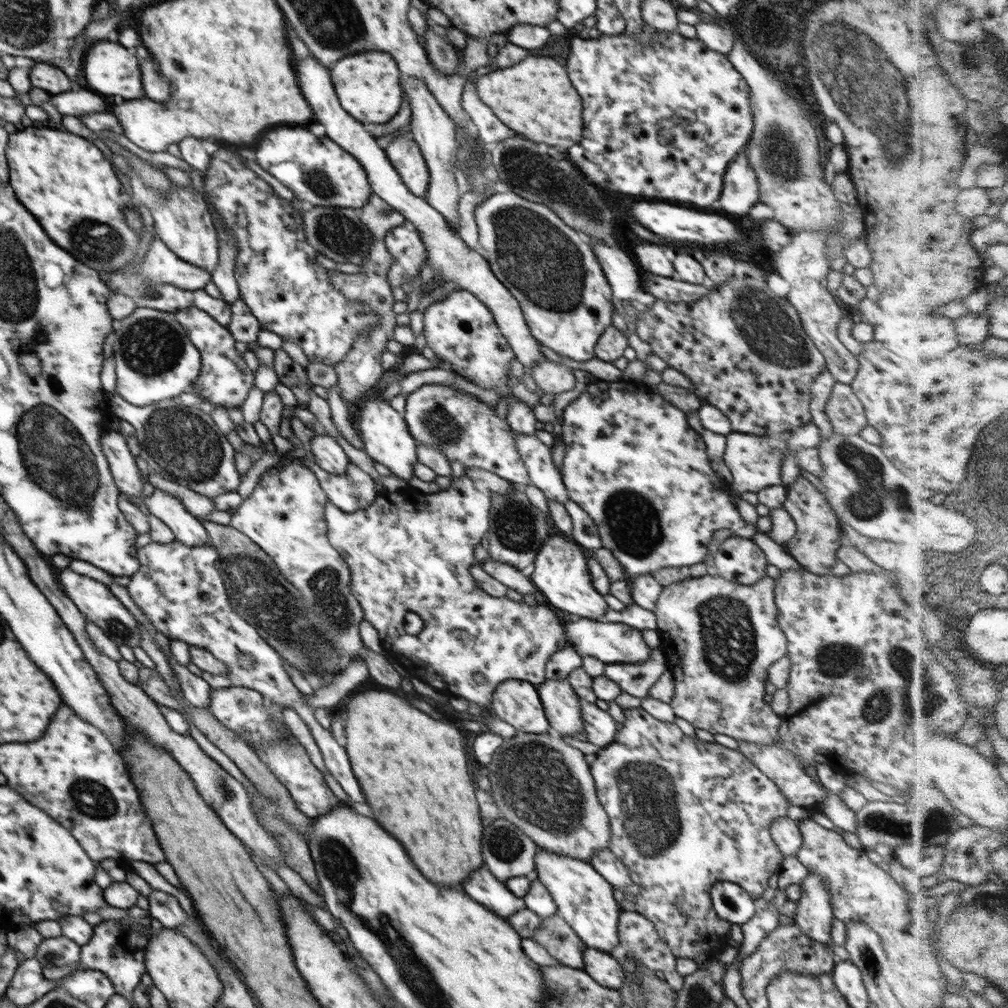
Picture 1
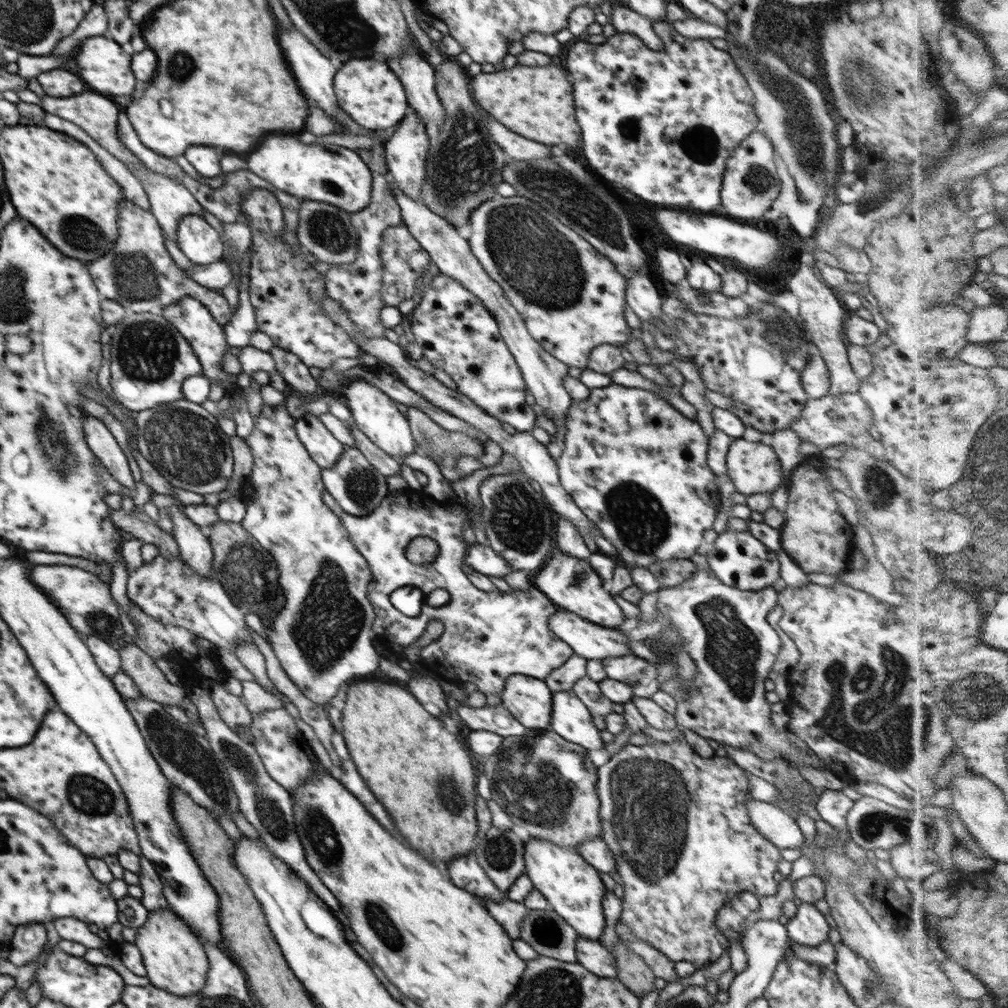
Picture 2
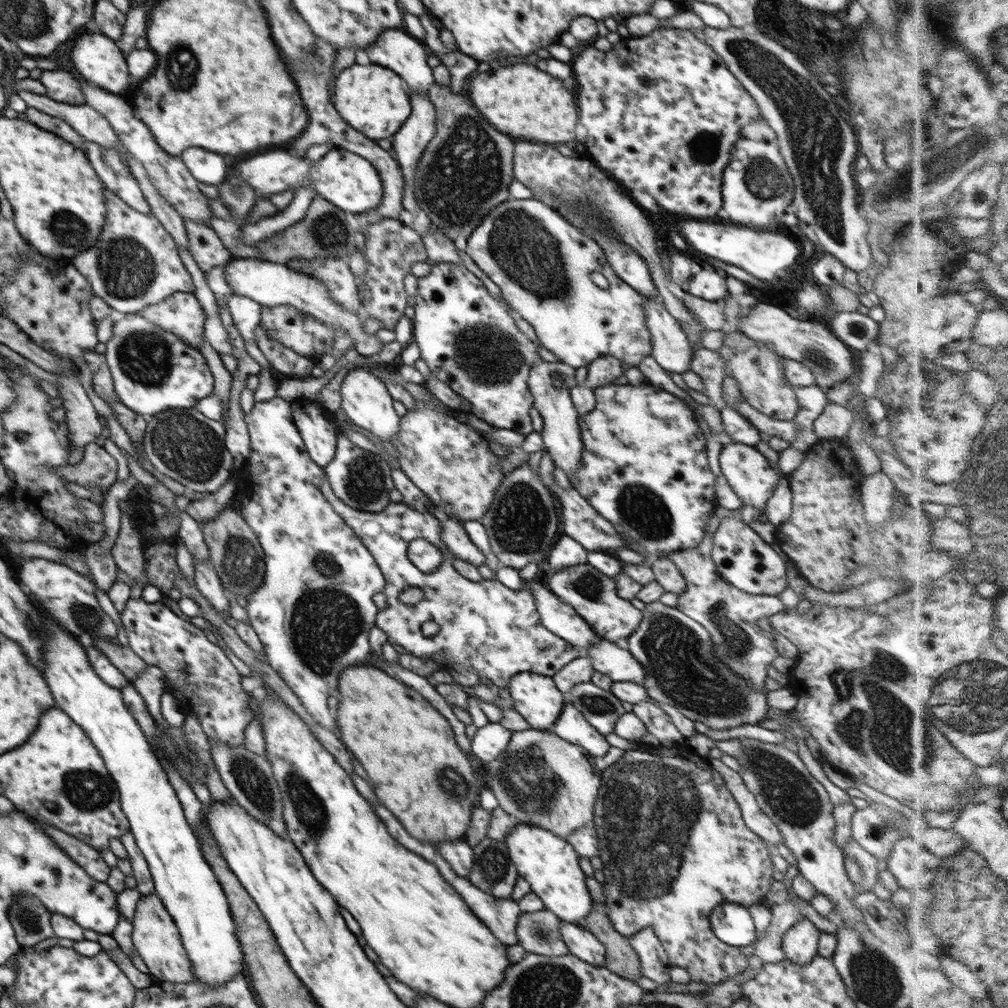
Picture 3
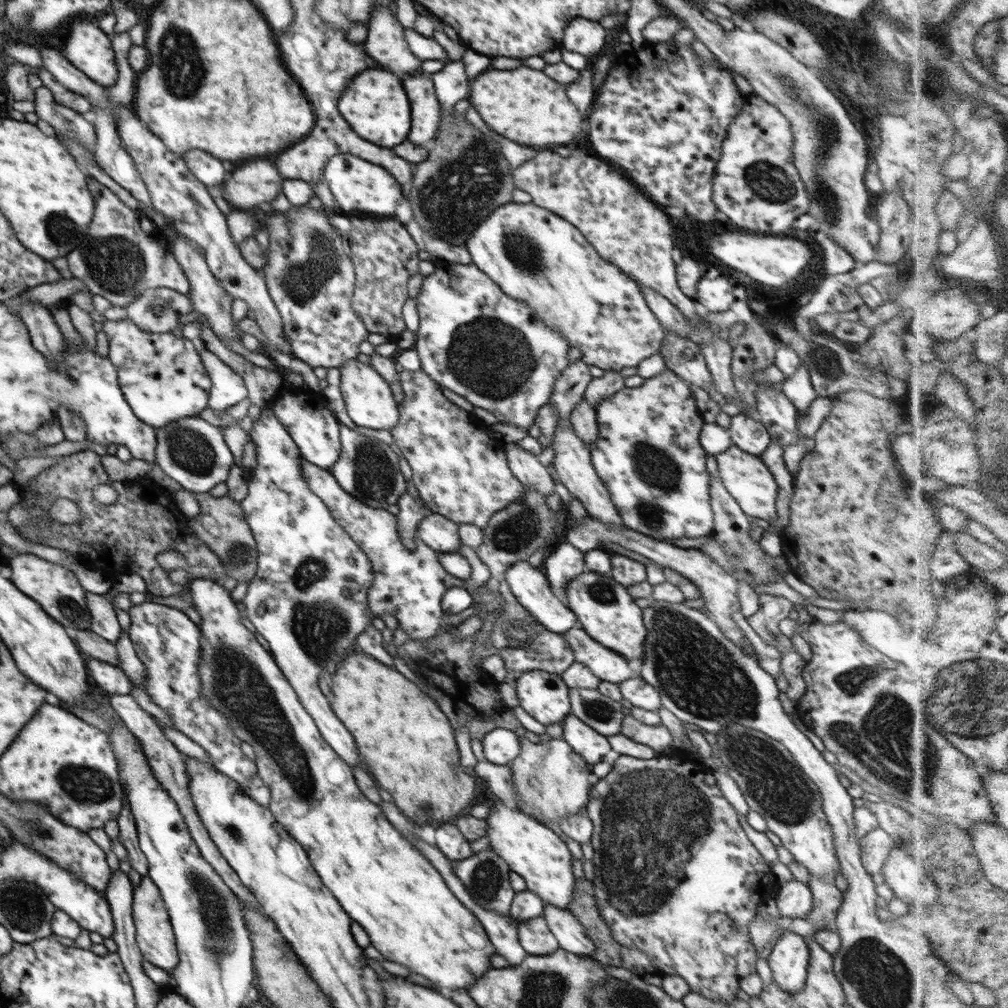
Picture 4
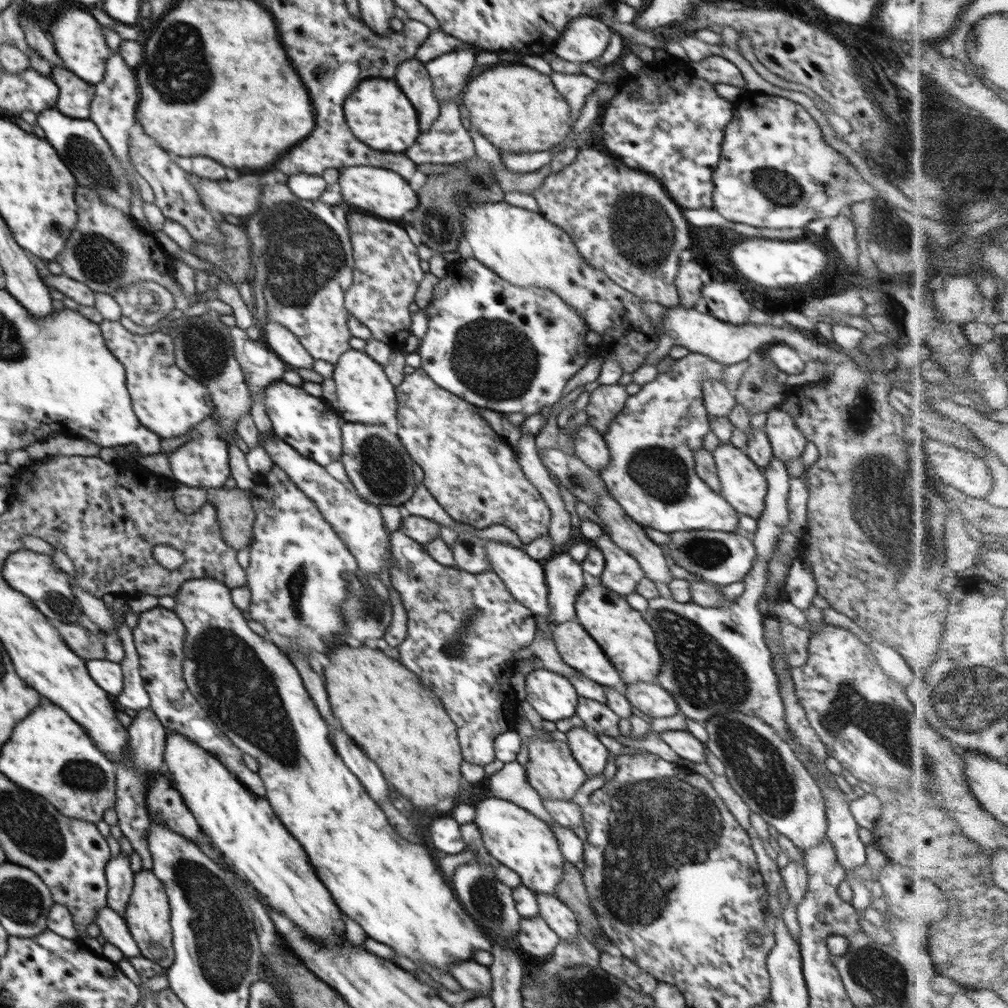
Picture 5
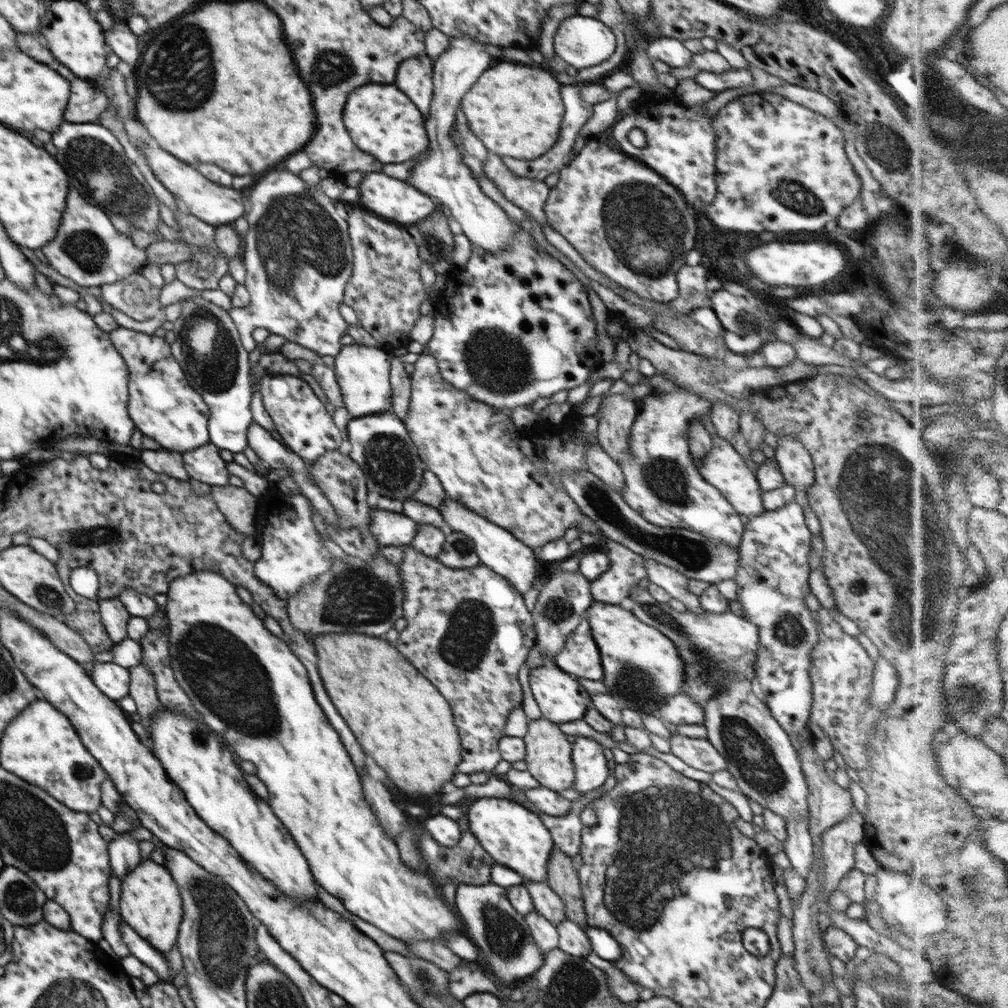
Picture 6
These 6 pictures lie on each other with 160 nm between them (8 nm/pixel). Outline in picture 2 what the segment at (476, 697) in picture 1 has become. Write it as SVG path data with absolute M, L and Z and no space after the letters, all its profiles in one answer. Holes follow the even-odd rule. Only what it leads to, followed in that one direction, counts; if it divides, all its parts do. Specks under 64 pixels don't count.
M410 487L404 492L389 493L380 504L366 516L354 516L344 512L344 509L337 503L337 500L326 490L322 493L324 502L328 508L339 516L338 520L344 525L344 530L348 532L348 538L354 543L356 552L362 554L362 558L368 562L373 574L373 581L368 585L368 602L372 603L375 612L372 633L382 645L389 651L400 652L407 646L414 644L428 626L430 620L440 620L444 625L443 634L426 645L421 650L421 659L428 662L426 667L436 668L443 673L447 673L451 680L463 683L471 681L478 687L479 692L485 696L489 694L501 694L505 687L506 679L513 675L530 676L540 680L545 680L552 670L560 668L562 664L575 652L570 645L556 636L549 628L549 620L558 610L535 586L529 590L510 590L510 592L482 592L472 585L471 580L464 575L463 565L468 556L468 544L464 541L464 525L468 523L474 530L476 524L484 526L481 514L482 509L470 505L464 496L457 497L457 500L450 500L440 503L431 499L423 491L414 492ZM426 536L438 544L438 557L430 565L416 565L406 559L408 544L414 538ZM402 586L414 586L421 590L422 594L428 596L436 589L446 590L450 594L450 600L440 608L432 608L428 604L423 605L423 611L415 617L409 617L396 610L390 603L390 594Z

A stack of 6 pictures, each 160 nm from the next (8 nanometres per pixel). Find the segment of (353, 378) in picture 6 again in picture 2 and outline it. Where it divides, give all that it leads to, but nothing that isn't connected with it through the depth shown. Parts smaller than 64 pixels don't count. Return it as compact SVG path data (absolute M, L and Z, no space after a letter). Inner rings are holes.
M355 379L346 385L343 395L358 428L388 456L401 462L403 456L415 452L416 442L408 419L396 407L396 401L384 394L383 390L363 379Z

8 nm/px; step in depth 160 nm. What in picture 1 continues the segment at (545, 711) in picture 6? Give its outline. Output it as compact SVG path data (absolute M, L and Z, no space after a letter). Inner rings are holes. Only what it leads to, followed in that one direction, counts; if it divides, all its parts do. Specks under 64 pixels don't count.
M525 680L501 682L493 692L492 715L511 724L517 731L530 734L548 733L549 720L537 688Z

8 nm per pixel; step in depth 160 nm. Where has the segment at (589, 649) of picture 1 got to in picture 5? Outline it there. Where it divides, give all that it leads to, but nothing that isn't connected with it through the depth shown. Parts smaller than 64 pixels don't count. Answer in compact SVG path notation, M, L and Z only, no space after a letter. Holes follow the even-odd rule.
M486 540L486 549L488 549L486 553L488 553L488 559L490 559L490 570L502 579L502 583L508 588L514 600L530 609L534 615L544 616L551 626L555 626L555 622L553 622L553 618L549 614L548 588L542 564L538 560L530 558L524 550L515 548L508 543Z

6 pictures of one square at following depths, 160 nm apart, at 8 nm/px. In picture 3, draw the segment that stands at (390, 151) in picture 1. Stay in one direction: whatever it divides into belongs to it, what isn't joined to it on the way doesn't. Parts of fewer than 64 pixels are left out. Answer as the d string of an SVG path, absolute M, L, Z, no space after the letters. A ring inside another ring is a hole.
M409 94L411 101L410 117L402 124L402 128L398 129L392 136L393 147L397 154L397 161L400 163L402 171L402 180L404 180L403 207L412 214L412 230L415 230L421 237L426 236L431 229L431 222L426 213L418 206L414 197L414 182L415 174L418 168L418 163L422 158L423 152L426 150L428 143L436 134L436 112L435 103L432 103L427 96L423 94Z

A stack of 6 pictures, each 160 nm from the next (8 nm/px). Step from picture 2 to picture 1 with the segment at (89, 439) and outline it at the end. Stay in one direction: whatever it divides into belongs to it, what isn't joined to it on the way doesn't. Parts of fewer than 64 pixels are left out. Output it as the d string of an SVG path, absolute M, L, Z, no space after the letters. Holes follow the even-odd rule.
M104 427L99 445L107 458L114 484L119 491L134 501L139 501L144 483L136 465L136 456L130 453L124 434Z

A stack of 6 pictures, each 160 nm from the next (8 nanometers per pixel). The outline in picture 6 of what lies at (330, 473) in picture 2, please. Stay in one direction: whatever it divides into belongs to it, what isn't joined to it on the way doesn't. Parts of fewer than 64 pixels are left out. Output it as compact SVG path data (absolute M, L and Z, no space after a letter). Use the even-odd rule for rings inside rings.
M392 410L350 418L347 432L346 438L352 444L349 455L362 467L368 492L376 491L381 496L395 498L403 503L420 488L426 469L425 464L403 420L399 419Z

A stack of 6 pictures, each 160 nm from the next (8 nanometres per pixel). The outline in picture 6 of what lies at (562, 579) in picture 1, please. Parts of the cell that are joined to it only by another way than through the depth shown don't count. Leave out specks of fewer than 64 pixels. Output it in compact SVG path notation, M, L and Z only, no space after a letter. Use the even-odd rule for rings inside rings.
M593 600L586 617L591 635L598 645L604 669L602 684L623 709L658 716L658 707L666 698L684 692L684 664L677 646L663 632L638 620L632 611L619 605Z

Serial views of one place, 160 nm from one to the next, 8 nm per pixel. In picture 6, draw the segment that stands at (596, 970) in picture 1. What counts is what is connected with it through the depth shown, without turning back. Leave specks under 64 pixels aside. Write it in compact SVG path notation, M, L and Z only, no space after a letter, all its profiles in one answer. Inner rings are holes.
M524 881L523 885L529 890L535 910L546 920L557 925L567 919L563 900L550 888L547 881Z

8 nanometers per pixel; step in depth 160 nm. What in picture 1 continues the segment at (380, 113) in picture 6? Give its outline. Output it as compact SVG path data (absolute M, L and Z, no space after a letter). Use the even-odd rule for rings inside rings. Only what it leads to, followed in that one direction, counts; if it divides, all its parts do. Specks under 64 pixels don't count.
M366 51L354 56L346 56L334 64L330 70L332 84L340 98L342 108L352 114L356 120L370 124L385 124L390 122L400 111L404 92L398 76L399 69L396 62L386 52Z

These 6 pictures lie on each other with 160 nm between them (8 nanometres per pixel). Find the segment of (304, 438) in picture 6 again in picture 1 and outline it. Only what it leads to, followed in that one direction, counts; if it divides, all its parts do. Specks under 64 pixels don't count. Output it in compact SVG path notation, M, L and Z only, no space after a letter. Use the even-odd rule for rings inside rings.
M319 435L311 439L311 448L314 462L333 475L341 475L347 471L350 459L334 437Z

